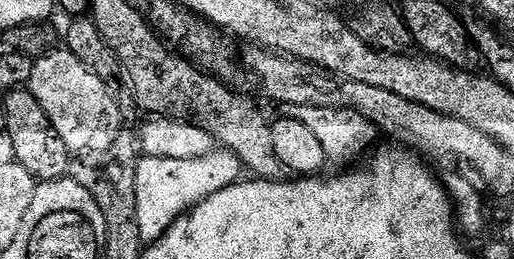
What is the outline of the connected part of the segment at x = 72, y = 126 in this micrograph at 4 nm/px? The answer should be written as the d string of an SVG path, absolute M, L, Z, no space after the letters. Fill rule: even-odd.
M57 50L39 57L32 66L30 90L34 94L34 98L38 98L42 110L46 110L46 118L50 118L58 138L62 138L62 142L66 142L69 153L99 154L108 152L120 139L122 135L120 127L124 124L124 116L120 113L119 106L116 105L117 97L112 89L107 88L102 82L102 78L98 78L96 72L91 72L85 64L78 62L74 53L67 50Z

